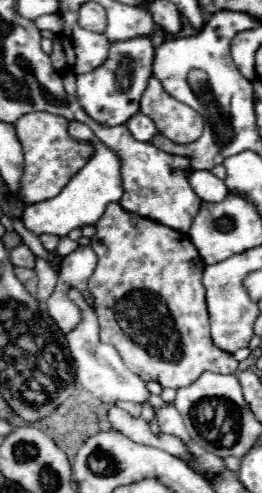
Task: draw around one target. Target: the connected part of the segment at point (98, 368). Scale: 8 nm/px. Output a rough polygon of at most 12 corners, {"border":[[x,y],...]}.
{"border":[[94,308],[66,334],[76,382],[106,404],[148,400],[146,384],[98,338]]}

